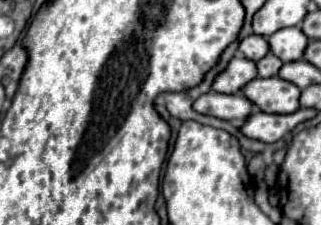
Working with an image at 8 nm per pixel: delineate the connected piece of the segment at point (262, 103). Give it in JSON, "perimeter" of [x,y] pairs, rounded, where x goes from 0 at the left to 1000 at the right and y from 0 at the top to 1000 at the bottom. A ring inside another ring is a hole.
{"perimeter":[[[801,342],[757,387],[757,413],[826,502],[919,502],[931,484],[938,396],[875,342]]]}

